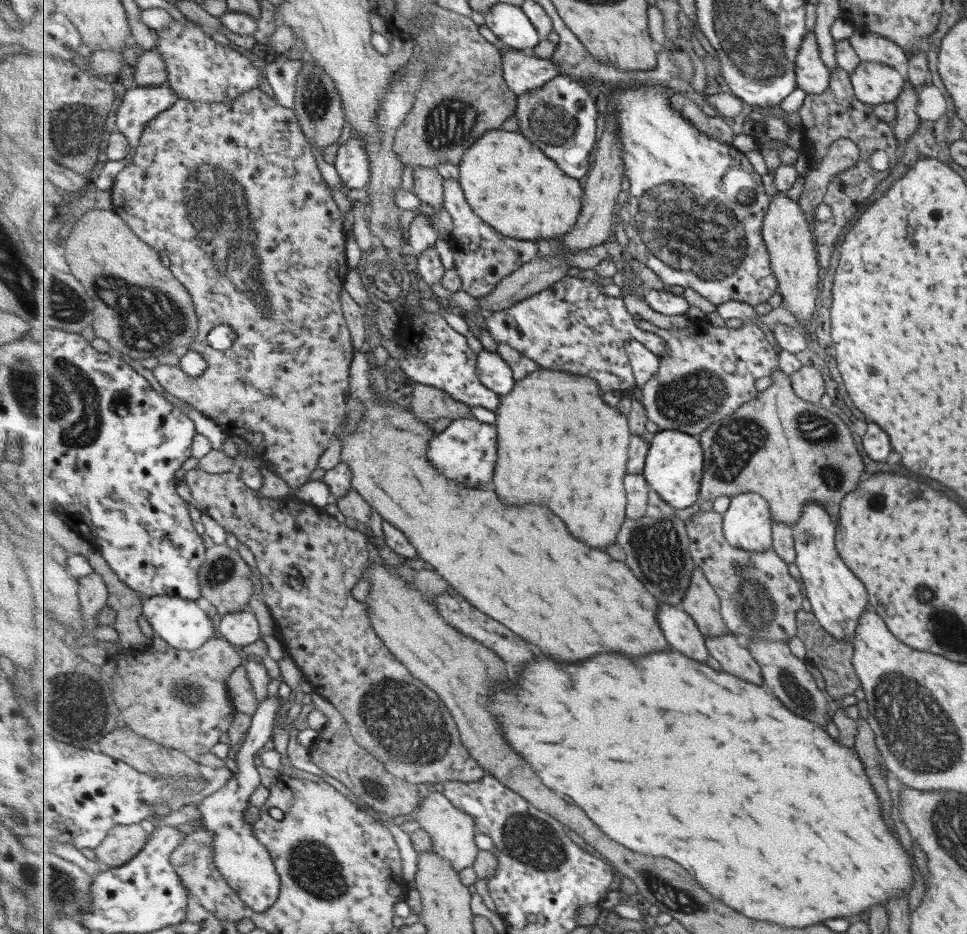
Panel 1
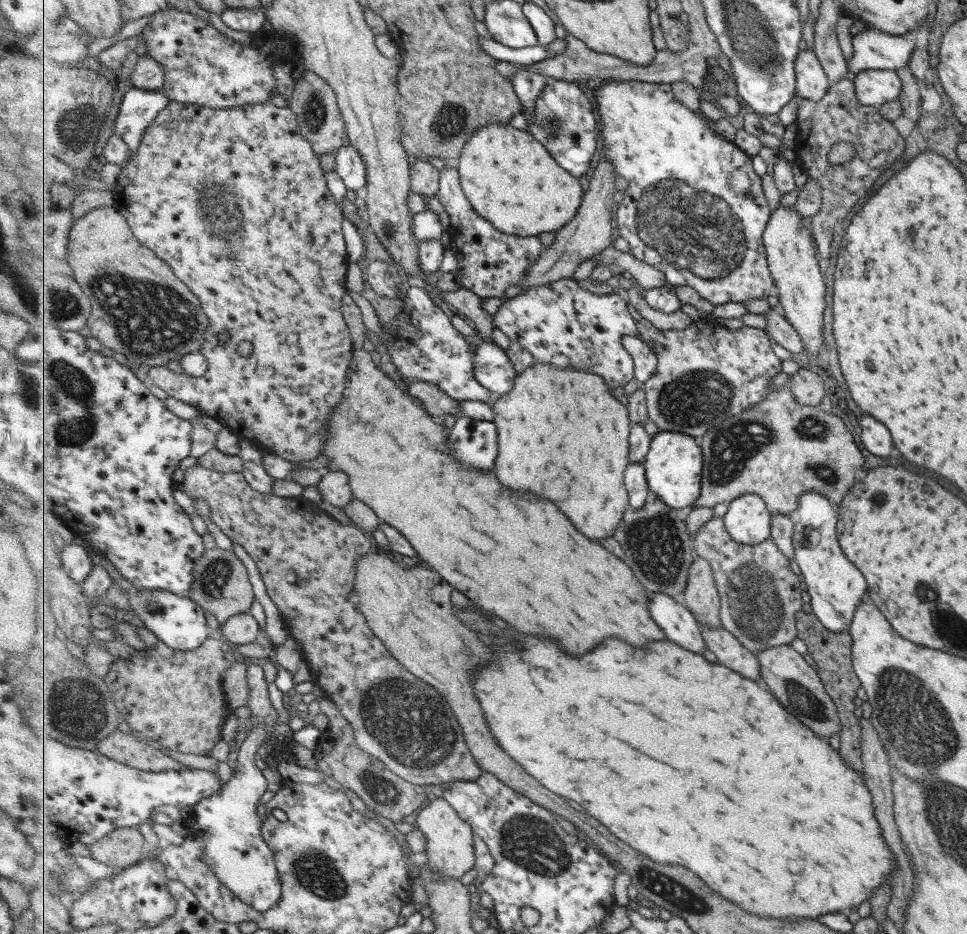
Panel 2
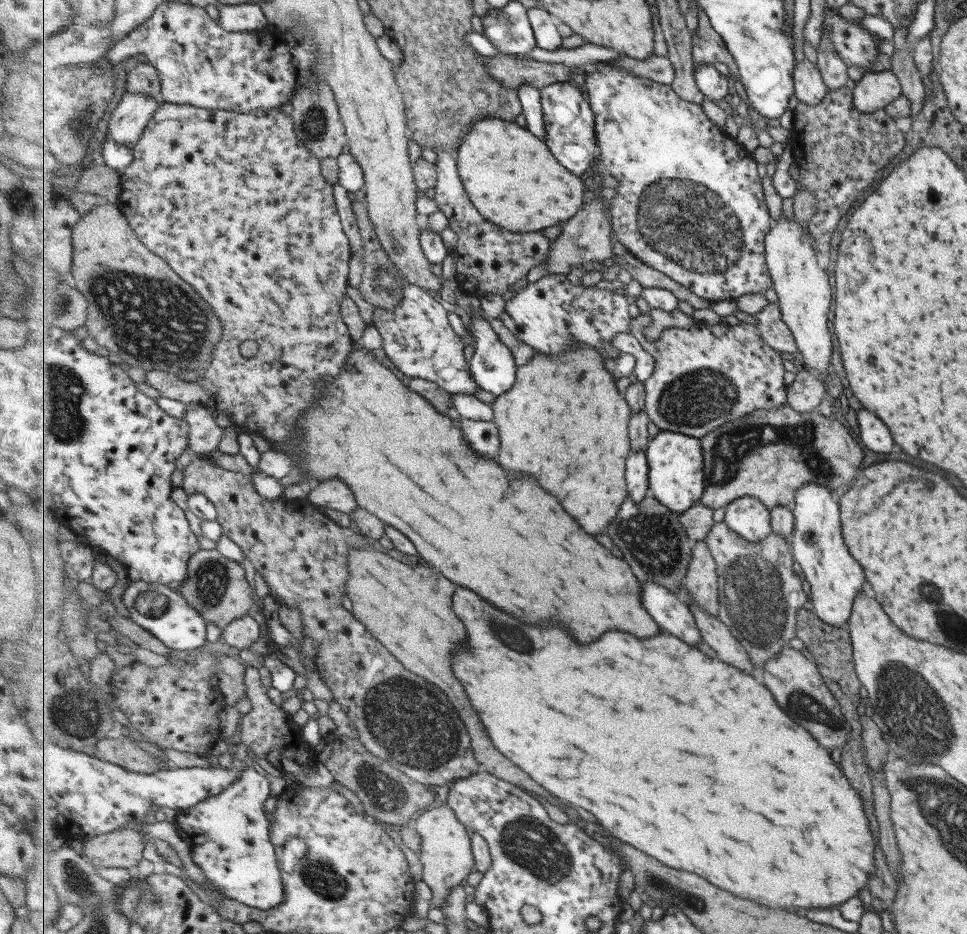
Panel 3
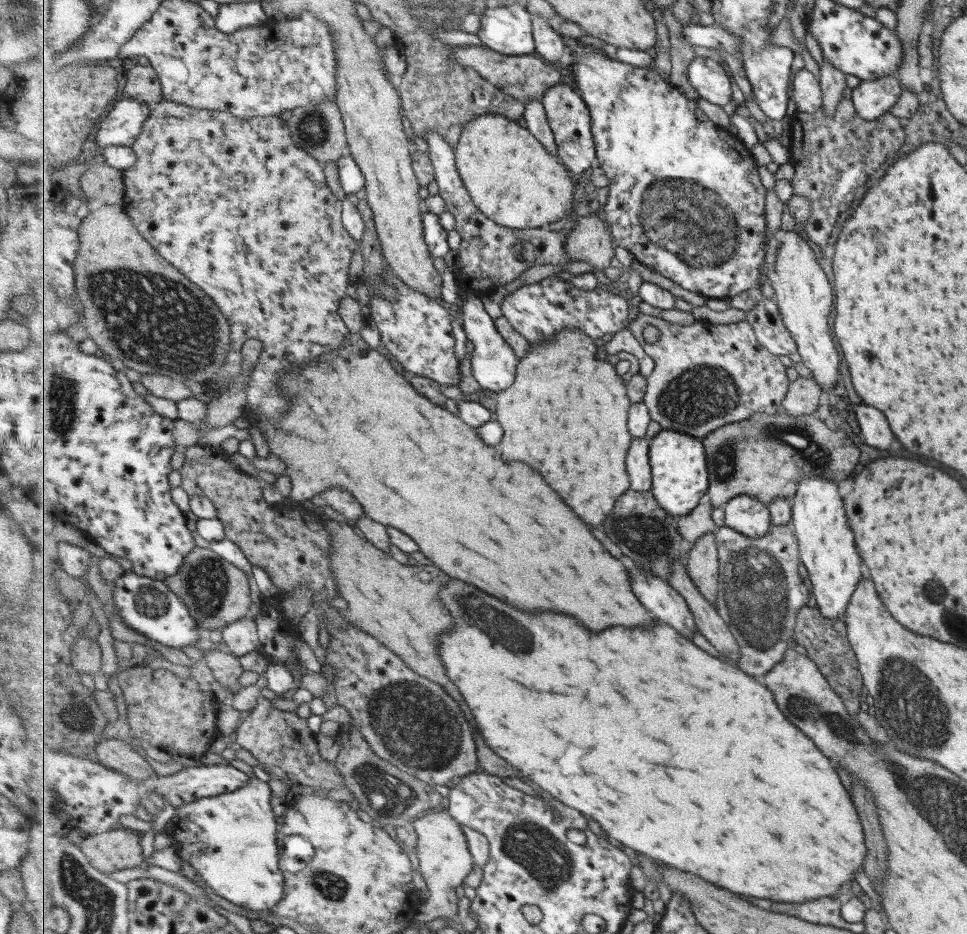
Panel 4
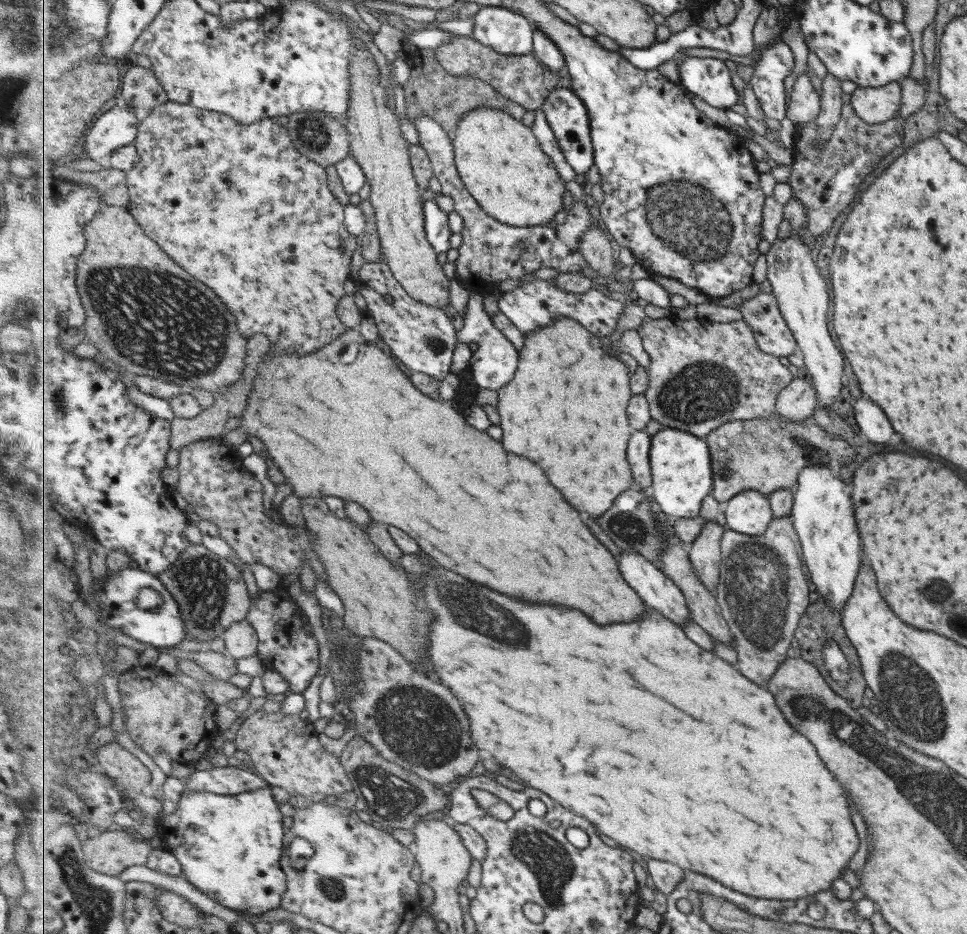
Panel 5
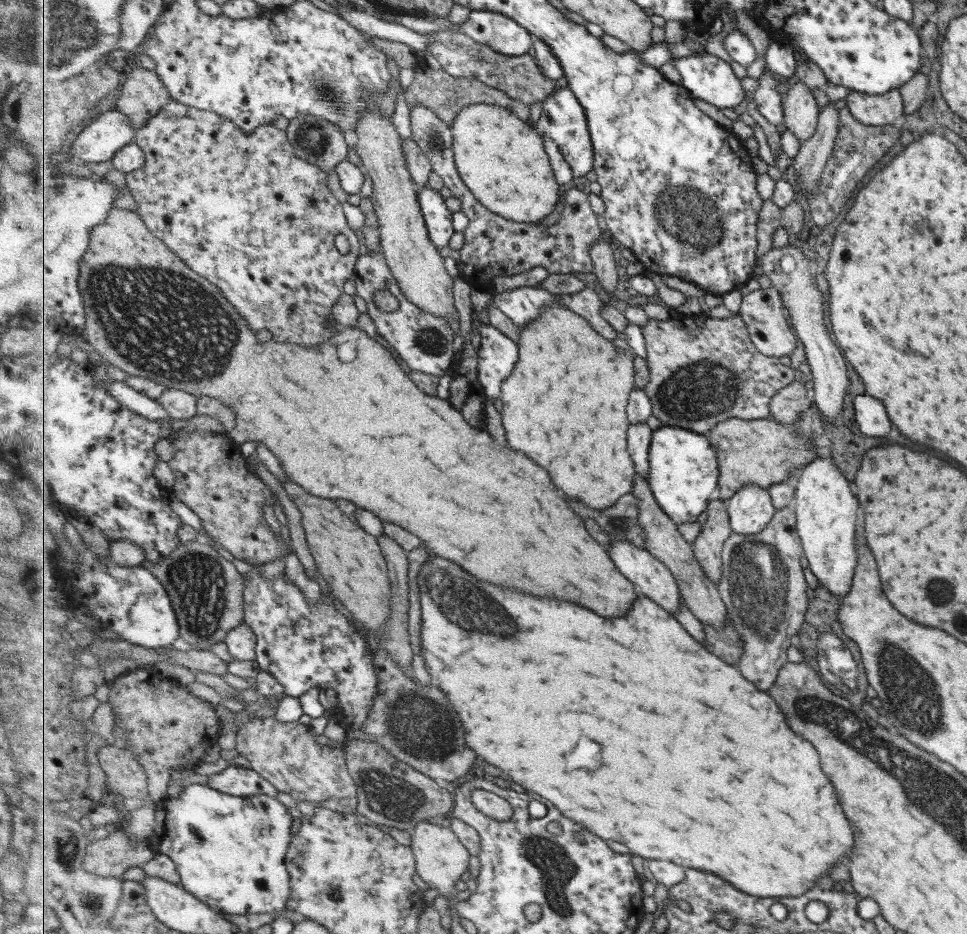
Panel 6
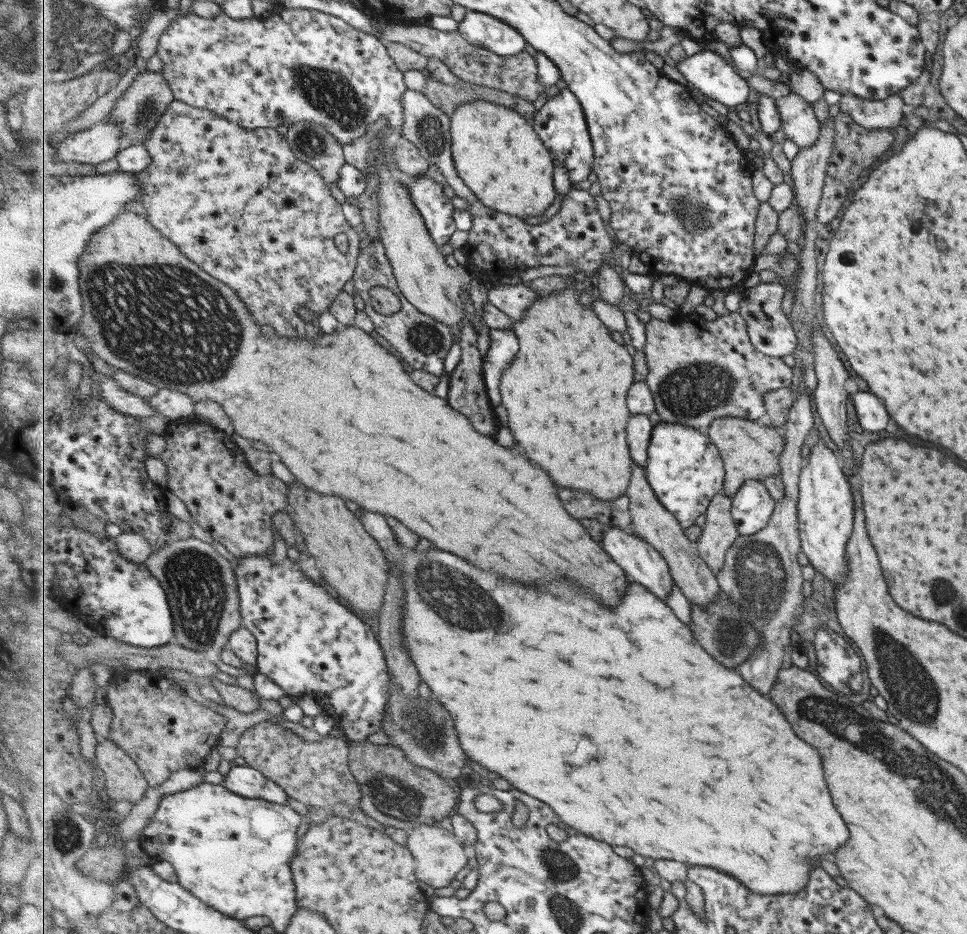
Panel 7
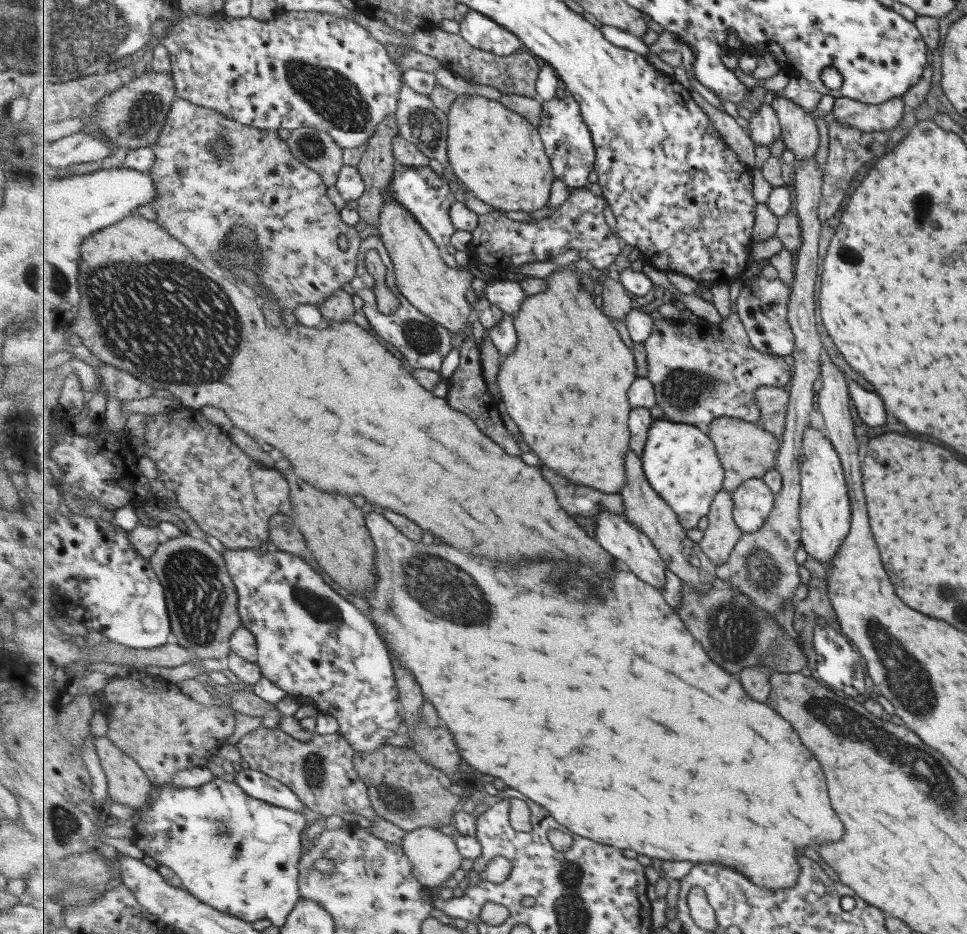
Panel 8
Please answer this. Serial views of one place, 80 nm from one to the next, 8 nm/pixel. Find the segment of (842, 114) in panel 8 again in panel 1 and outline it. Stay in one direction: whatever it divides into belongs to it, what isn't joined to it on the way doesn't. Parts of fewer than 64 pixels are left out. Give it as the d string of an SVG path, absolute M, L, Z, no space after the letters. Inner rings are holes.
M861 60L849 74L855 99L875 105L894 102L904 83L902 70L878 62Z

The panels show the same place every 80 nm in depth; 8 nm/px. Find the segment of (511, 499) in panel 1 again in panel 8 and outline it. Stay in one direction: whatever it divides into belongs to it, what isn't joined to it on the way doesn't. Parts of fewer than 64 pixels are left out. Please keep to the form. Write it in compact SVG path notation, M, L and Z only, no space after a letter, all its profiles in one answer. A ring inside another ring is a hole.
M561 268L549 274L546 281L546 291L528 296L515 316L519 346L511 356L507 356L497 373L498 386L503 390L502 401L505 400L507 410L521 428L521 434L527 440L527 444L533 448L537 456L541 456L543 462L547 462L549 468L553 468L561 476L567 476L573 482L587 484L595 490L619 493L627 482L623 462L625 454L629 452L631 440L631 404L627 392L638 377L636 355L623 342L613 321L595 304L595 272Z

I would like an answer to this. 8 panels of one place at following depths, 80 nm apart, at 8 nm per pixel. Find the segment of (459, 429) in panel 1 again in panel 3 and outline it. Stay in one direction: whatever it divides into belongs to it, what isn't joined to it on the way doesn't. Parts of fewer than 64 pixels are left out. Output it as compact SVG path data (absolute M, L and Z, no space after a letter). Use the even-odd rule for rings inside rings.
M461 419L461 426L469 446L487 458L497 458L501 448L501 434L497 423L493 421L475 421Z

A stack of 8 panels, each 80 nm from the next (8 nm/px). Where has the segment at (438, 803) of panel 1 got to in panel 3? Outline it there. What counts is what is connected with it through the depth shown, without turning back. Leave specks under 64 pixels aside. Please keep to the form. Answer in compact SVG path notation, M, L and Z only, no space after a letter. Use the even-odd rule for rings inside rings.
M447 803L422 812L411 825L421 836L419 859L423 866L422 880L432 888L430 908L441 909L448 902L448 895L452 890L476 870L472 833Z

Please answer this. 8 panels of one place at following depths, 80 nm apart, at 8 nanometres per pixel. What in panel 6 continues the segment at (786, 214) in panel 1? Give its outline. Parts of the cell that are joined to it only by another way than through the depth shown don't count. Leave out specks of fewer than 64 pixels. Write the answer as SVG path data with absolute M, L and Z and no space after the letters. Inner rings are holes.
M793 240L783 248L771 249L771 252L758 260L758 264L779 290L784 306L790 312L794 331L803 345L804 358L812 374L812 380L808 382L811 401L823 416L826 427L833 428L831 424L841 412L841 404L843 404L843 396L845 396L845 388L849 386L849 380L845 374L845 362L837 346L827 336L827 330L823 324L823 312L821 312L821 294L815 288L815 284L811 284L809 262L801 254L801 244Z

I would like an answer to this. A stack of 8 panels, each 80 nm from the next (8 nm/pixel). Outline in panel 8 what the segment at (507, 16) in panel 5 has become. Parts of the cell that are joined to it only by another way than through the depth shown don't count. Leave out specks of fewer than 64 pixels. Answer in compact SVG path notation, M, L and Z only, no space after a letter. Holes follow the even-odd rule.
M470 9L459 21L460 34L473 46L498 55L523 51L524 43L495 19Z

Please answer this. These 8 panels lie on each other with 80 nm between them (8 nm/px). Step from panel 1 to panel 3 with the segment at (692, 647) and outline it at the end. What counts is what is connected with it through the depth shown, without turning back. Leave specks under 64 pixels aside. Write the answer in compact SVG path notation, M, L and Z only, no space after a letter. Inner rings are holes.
M645 582L641 598L645 598L645 608L653 618L671 634L685 638L685 642L694 647L700 646L702 634L691 606L678 594L671 593L665 586Z

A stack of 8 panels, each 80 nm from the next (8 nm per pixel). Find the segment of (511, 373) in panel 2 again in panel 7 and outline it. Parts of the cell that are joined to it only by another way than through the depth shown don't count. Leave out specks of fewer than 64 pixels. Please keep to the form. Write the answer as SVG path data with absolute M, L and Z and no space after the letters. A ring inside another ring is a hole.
M490 329L490 343L484 361L484 379L491 402L501 404L502 394L499 390L505 366L511 364L519 352L519 340L513 329Z

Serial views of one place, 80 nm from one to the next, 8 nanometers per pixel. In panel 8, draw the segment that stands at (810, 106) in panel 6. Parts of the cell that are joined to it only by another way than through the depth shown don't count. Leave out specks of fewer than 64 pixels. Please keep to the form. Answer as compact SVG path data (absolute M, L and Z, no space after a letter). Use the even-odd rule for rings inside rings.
M787 98L771 99L770 104L780 118L782 139L785 147L794 152L796 164L814 156L813 152L817 150L817 130L809 112Z

